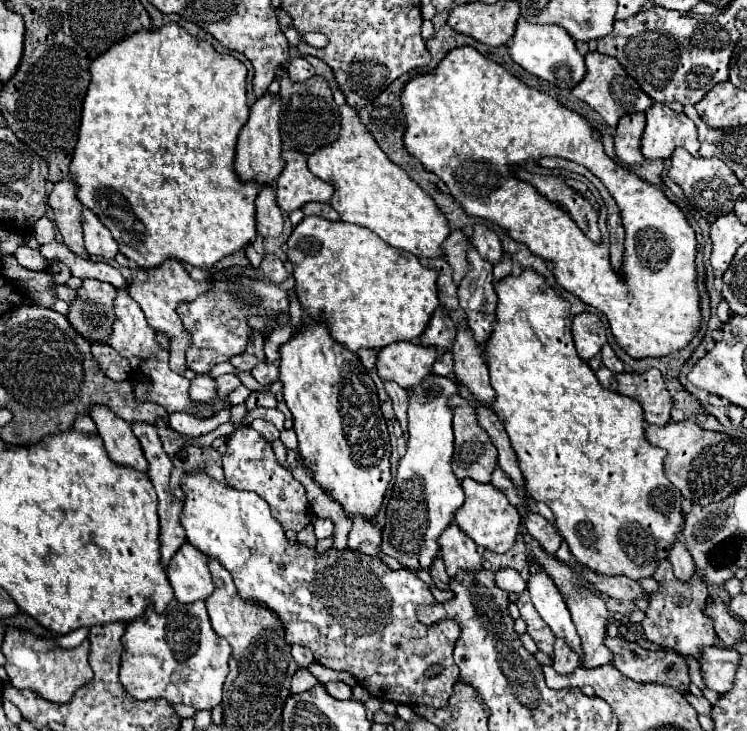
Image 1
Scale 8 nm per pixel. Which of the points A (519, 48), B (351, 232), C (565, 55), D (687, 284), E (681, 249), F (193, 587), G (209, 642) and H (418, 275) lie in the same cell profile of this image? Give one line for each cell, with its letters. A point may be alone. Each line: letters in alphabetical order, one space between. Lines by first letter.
A C
B H
D E
F
G

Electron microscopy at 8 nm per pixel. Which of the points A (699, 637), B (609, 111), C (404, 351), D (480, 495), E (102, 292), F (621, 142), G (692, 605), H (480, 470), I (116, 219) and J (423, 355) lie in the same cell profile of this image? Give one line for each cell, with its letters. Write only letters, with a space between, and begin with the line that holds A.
A G
B
C J
D
E
F
H
I

